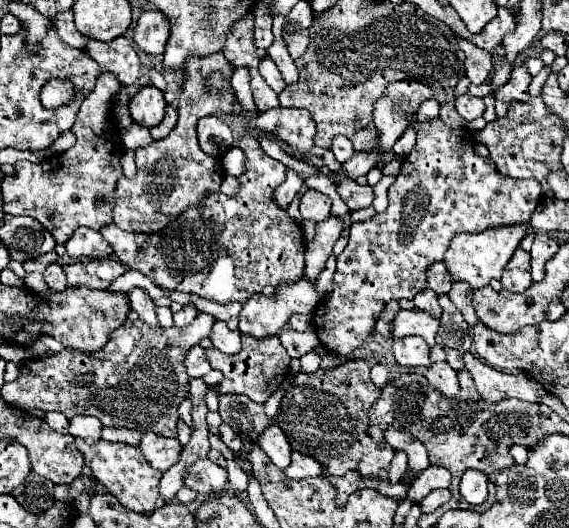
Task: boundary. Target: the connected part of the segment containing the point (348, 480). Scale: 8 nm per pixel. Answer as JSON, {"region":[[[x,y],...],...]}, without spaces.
{"region":[[[347,472],[343,476],[331,476],[331,474],[325,474],[325,478],[335,486],[337,490],[337,496],[335,496],[335,504],[337,506],[343,506],[349,498],[351,492],[355,490],[361,490],[365,488],[365,478],[359,474],[359,472]]]}

